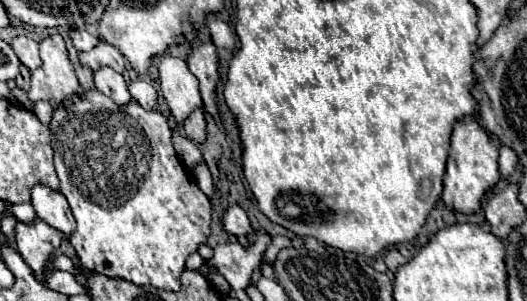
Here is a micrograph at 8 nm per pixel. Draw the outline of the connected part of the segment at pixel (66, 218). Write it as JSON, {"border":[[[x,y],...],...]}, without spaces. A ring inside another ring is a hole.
{"border":[[[35,186],[31,190],[31,204],[45,224],[63,232],[63,238],[69,238],[75,230],[75,218],[69,210],[69,204],[61,192],[55,192],[45,186]]]}

